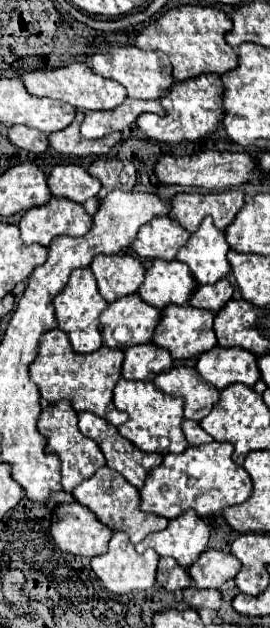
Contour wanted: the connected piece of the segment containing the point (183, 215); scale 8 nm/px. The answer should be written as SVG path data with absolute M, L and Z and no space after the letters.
M221 191L221 193L177 193L171 199L169 215L179 221L183 229L195 233L201 221L211 215L217 229L225 229L239 209L243 207L241 191Z

